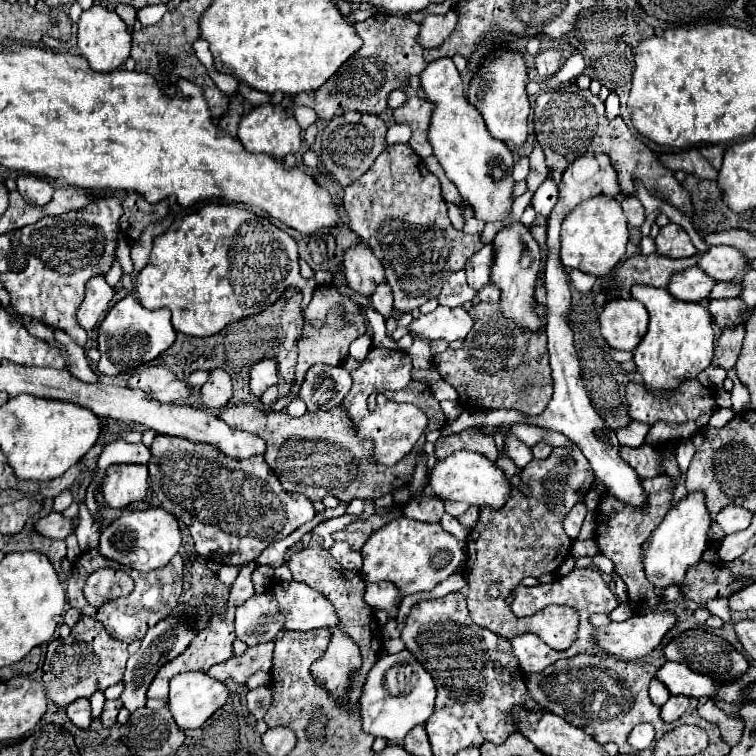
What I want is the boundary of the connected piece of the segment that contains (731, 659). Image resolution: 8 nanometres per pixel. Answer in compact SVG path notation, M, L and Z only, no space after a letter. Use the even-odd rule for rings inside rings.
M689 629L689 631L683 631L679 633L677 637L673 637L667 645L665 645L665 659L667 661L677 661L677 663L685 663L689 669L693 669L695 673L701 673L701 675L709 675L711 679L719 681L719 683L729 683L729 681L735 681L739 679L741 675L747 673L749 669L749 663L747 659L737 653L733 649L731 643L727 643L725 639L713 635L713 633L707 633L703 629Z

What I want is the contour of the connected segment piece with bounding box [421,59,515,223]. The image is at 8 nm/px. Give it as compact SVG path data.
M437 59L429 63L421 73L421 87L427 99L435 103L429 125L429 141L433 145L433 153L445 169L447 177L457 185L461 197L473 207L475 219L483 223L509 219L515 189L515 181L511 177L513 153L507 149L507 145L503 145L503 141L489 135L481 113L467 103L463 95L461 75L455 63L451 59Z

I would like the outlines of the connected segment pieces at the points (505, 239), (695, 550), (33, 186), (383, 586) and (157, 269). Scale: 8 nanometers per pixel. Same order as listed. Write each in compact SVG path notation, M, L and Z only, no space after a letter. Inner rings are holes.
M521 221L503 227L493 239L493 265L491 265L491 283L501 291L501 315L511 319L517 327L539 333L543 329L541 319L537 317L537 299L535 299L535 281L541 271L541 247L529 233L529 227Z
M687 493L661 521L661 525L649 535L645 545L641 547L641 563L645 569L647 579L655 587L669 587L679 585L685 579L689 567L701 561L701 555L707 549L707 529L711 525L711 515L705 509L703 493Z
M19 175L17 177L17 191L19 195L31 203L31 205L47 205L53 197L53 187L47 179L43 177L35 177L35 175Z
M391 581L381 583L367 583L365 585L365 603L373 609L381 609L389 613L389 617L397 617L401 597L397 593L397 587L391 585Z
M207 203L197 213L177 217L173 225L153 241L151 259L147 267L137 275L135 291L139 303L145 309L167 307L173 313L175 331L193 337L209 337L219 333L233 321L265 311L289 285L301 290L303 312L311 300L316 283L312 278L301 277L297 259L297 243L293 241L293 237L289 237L281 227L273 225L267 217L259 217L235 205Z

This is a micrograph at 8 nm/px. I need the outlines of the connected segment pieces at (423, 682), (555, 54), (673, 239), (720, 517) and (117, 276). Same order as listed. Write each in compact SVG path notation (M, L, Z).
M407 649L399 651L397 655L381 655L363 683L363 691L359 697L361 725L365 733L373 737L383 737L389 743L401 743L415 725L421 725L431 717L433 705L435 683Z
M547 49L547 51L541 51L537 57L535 57L535 69L541 77L549 77L553 73L557 73L561 67L561 55L559 51L555 49Z
M669 223L669 225L661 227L659 235L655 237L655 247L657 247L659 255L671 257L671 259L693 257L697 253L697 249L691 243L687 231L681 225L675 225L675 223Z
M729 505L721 513L717 513L713 519L729 535L729 533L735 533L735 531L747 529L749 523L751 523L751 519L753 519L753 513L747 511L747 509L741 509L739 505Z
M115 257L115 261L113 261L113 265L111 265L109 273L105 275L105 279L109 281L109 285L111 285L113 289L117 289L119 281L121 281L121 275L123 275L123 271L121 271L121 265L119 265L119 259Z

